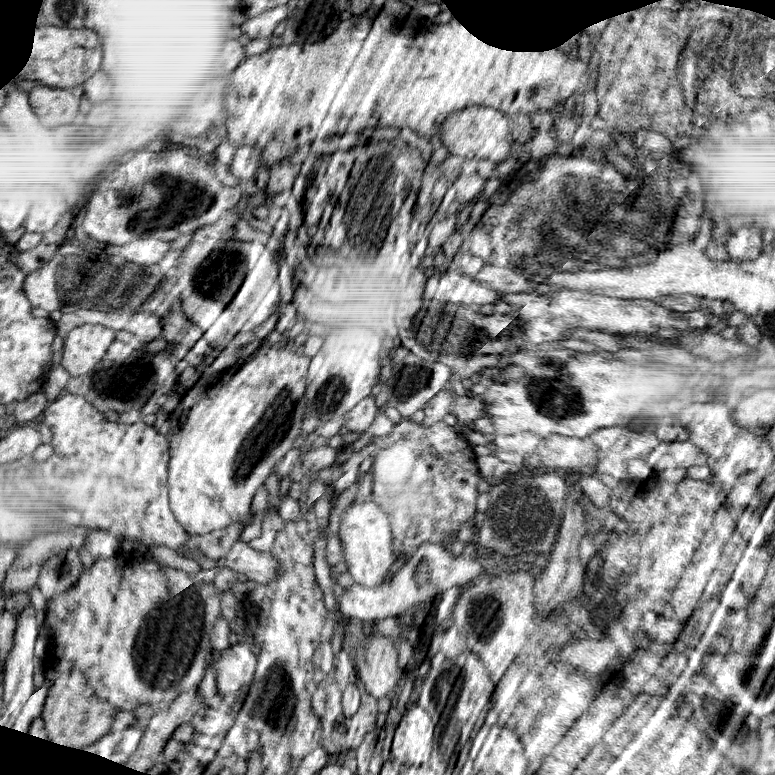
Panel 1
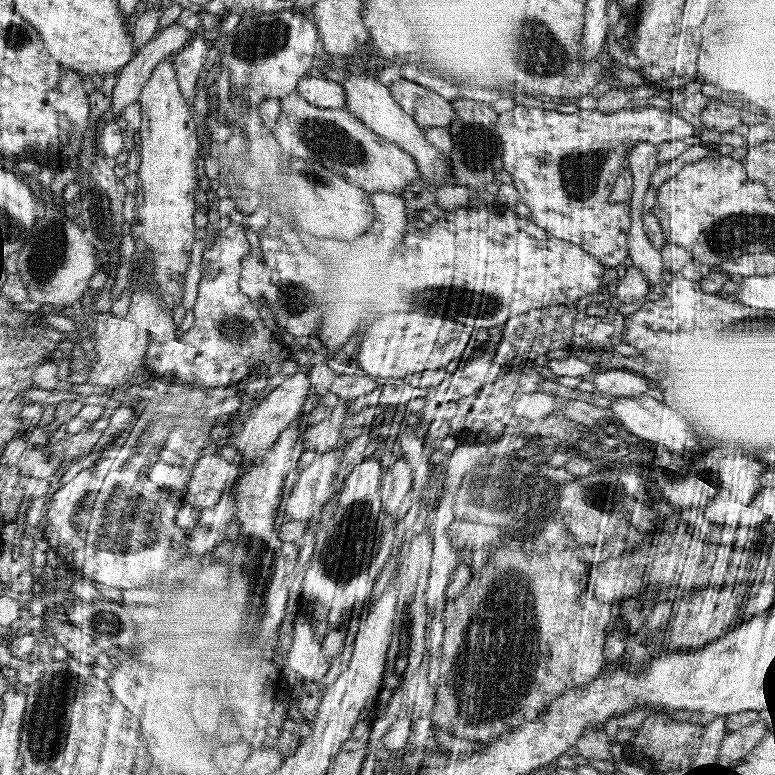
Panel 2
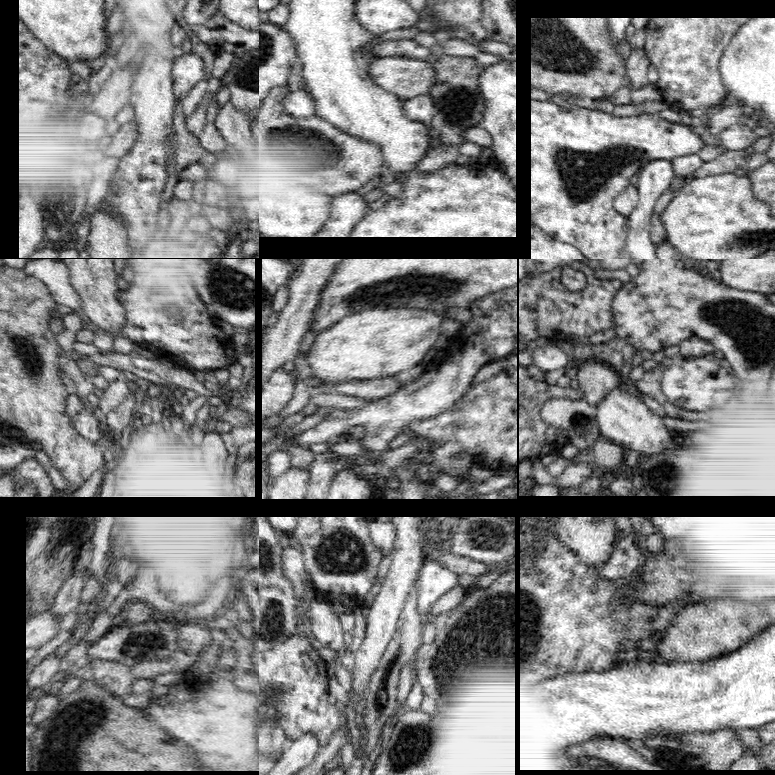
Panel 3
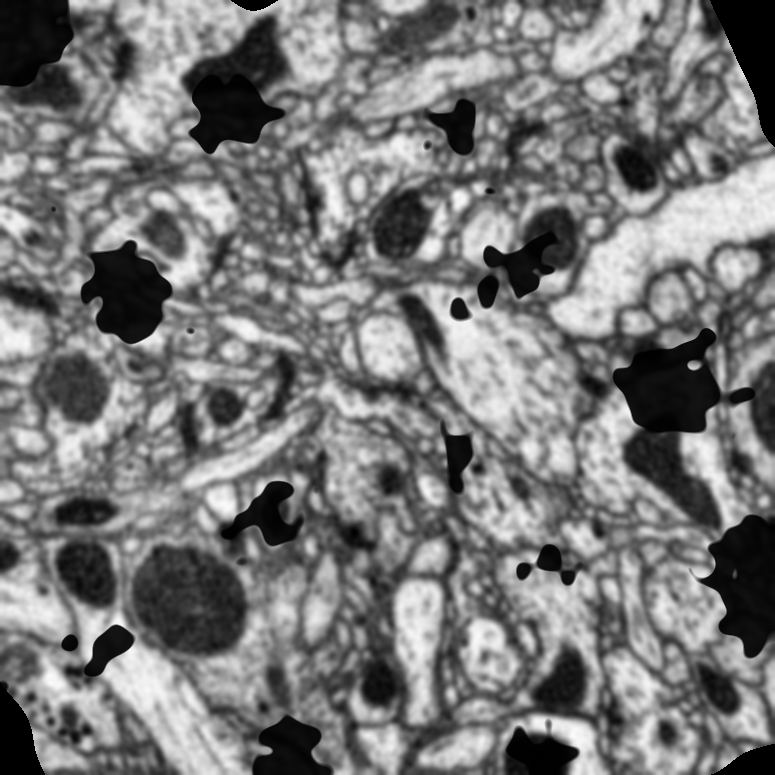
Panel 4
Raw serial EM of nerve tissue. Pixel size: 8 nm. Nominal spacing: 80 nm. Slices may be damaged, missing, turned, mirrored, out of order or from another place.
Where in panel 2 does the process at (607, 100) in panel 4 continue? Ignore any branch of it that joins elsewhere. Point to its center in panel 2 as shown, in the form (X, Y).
(189, 62)

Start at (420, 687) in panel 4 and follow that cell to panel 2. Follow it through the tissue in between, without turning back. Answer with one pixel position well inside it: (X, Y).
(650, 420)

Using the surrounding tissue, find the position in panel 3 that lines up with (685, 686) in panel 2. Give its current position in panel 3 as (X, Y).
(719, 695)

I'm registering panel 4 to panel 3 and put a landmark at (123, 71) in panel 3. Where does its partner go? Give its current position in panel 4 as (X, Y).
(568, 25)

